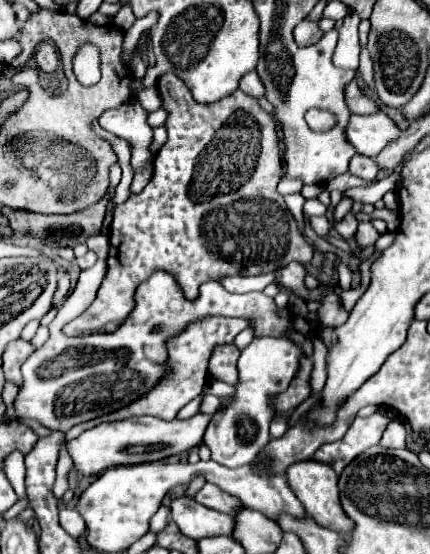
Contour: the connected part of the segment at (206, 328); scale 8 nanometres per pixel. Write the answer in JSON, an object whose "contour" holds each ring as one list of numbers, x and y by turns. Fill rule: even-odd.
{"contour":[[215,316,215,318,209,318,209,320,201,320,197,324,190,324,189,328,179,336,179,338,173,338,169,340,169,374,165,376,165,380,161,380,163,384,157,384,153,388,153,392,147,392,145,396,141,396,139,400,135,400,133,404,129,404,127,408,121,408,115,412,104,414,93,420,83,422,79,426,73,426,67,434,65,434,65,442,77,438,81,432,89,430,93,426,96,426,102,422,108,421,120,421,129,419,132,417,139,417,141,414,153,414,157,418,165,418,165,420,171,420,177,416,177,412,191,400,195,398,197,394,203,392,203,382,207,382,207,362,209,362,209,356,211,356,211,350,217,346,217,344,229,344,235,340,235,336,245,330,249,326,247,320,241,320,241,318,230,318]]}

